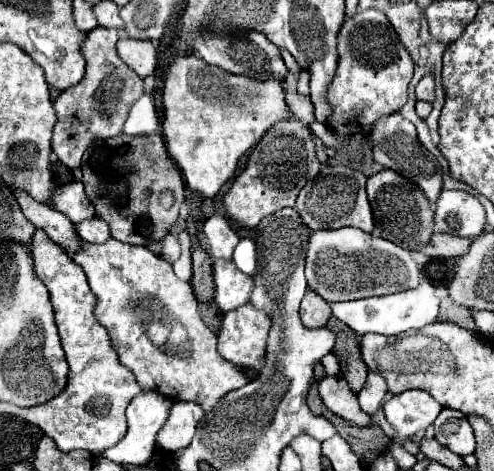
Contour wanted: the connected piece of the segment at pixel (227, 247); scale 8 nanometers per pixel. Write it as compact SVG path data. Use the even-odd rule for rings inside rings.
M214 214L212 218L208 218L204 224L204 236L206 236L206 244L210 248L212 258L232 260L232 252L234 252L240 238L232 230L226 216Z

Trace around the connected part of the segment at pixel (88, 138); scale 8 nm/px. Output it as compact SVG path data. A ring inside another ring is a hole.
M94 28L88 32L86 42L82 44L82 54L86 58L86 76L80 84L70 90L64 90L56 102L54 110L58 122L54 126L52 148L62 164L68 168L78 168L82 162L82 154L86 148L102 138L118 136L124 128L130 106L144 92L142 78L122 62L116 54L116 42L120 38L120 30L116 28Z

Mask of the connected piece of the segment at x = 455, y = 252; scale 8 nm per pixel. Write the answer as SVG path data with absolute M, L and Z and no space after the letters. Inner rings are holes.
M432 234L430 242L420 246L418 250L432 258L456 258L462 256L468 248L470 248L468 238L450 236L450 234Z

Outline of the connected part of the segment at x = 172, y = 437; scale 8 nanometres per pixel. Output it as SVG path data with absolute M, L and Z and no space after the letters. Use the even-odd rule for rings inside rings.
M174 402L166 424L158 432L158 446L168 452L186 448L192 442L192 436L204 416L206 412L202 410L202 406L194 402Z

